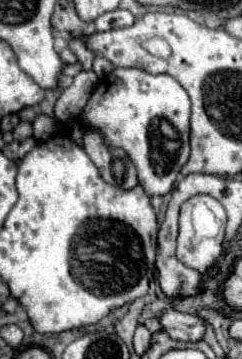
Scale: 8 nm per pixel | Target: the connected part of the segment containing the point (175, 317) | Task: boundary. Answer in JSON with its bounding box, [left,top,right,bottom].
[160,309,206,341]

